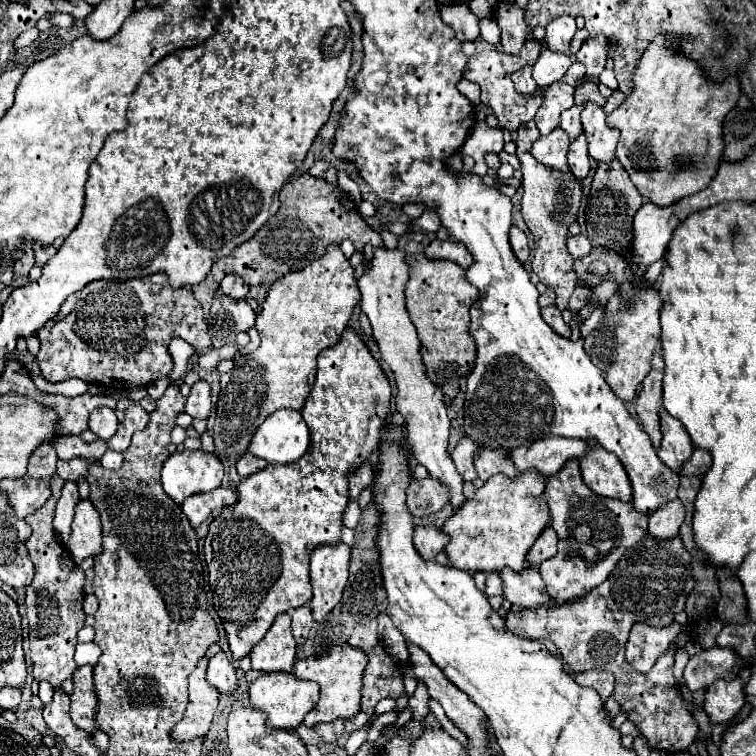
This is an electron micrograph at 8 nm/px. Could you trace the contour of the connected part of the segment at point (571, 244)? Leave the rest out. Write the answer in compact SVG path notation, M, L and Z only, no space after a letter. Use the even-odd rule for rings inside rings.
M575 235L575 237L569 237L569 239L567 239L567 249L569 249L569 253L571 253L575 259L585 257L585 255L589 255L589 251L591 251L591 241L589 241L585 235Z

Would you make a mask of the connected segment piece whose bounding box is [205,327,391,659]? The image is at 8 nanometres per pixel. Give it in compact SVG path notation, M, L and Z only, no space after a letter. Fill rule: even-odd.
M347 327L341 341L319 353L317 379L301 415L311 431L311 445L307 453L289 465L267 465L263 471L243 479L237 487L239 501L227 507L209 525L205 539L205 561L209 569L209 583L213 591L213 605L223 621L233 659L243 659L261 641L279 613L287 613L311 601L309 583L309 553L319 545L339 543L341 515L347 507L349 473L355 471L379 447L381 433L387 423L391 399L391 385L381 365L369 353L361 337Z

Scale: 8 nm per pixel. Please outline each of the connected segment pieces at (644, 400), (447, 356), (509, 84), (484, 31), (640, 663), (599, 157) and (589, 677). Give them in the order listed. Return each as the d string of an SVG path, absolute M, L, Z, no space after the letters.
M651 369L649 375L641 383L641 391L635 401L637 417L643 425L643 431L651 437L653 447L657 449L661 443L661 427L659 427L659 409L661 409L661 381L663 371Z
M409 231L399 237L399 249L407 251L405 259L409 265L407 311L421 339L421 357L429 379L433 379L445 395L455 397L459 393L459 379L471 373L477 357L475 341L469 335L469 307L479 299L479 289L467 281L465 269L457 263L427 259L423 251L429 241L425 237L425 231Z
M527 39L523 51L519 51L517 55L507 55L505 51L487 49L487 51L481 51L481 53L475 53L473 57L469 57L463 77L481 87L481 103L487 105L491 109L491 113L497 117L497 129L515 131L523 123L531 121L535 117L537 109L541 107L541 103L543 103L543 91L541 89L535 95L525 97L523 93L515 91L513 81L511 81L511 75L515 71L521 71L521 67L525 69L527 65L533 65L537 61L539 53L541 53L541 43L535 39Z
M481 19L479 27L481 27L481 39L485 39L491 45L499 45L501 31L499 31L495 19Z
M635 623L629 633L625 659L635 671L647 673L655 665L657 657L661 657L661 651L665 651L673 641L679 647L685 647L685 643L689 641L687 631L679 623L673 623L673 627L665 629Z
M585 103L581 121L583 121L583 133L589 141L589 155L597 163L611 163L615 159L615 147L619 141L617 131L605 127L607 113L603 107L597 107L595 103Z
M601 669L583 671L575 675L575 681L583 687L593 687L603 701L607 701L613 693L613 675L609 671L601 671Z

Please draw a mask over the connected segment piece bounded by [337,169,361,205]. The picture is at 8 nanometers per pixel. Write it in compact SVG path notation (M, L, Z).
M341 169L341 171L337 171L337 185L343 189L343 191L347 191L349 195L351 195L351 199L359 205L361 203L361 193L359 193L359 185Z

